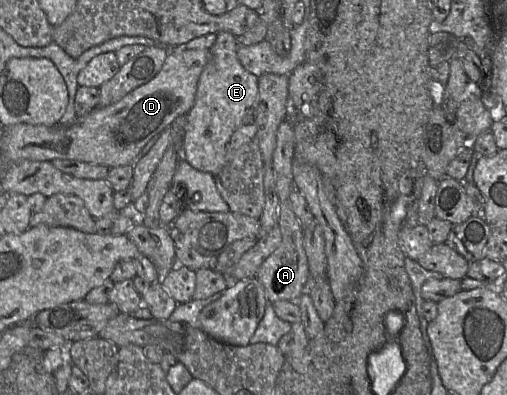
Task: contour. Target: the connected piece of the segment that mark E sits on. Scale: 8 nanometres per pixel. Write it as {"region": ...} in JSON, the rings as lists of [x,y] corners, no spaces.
{"region":[[[221,31],[209,49],[209,59],[197,84],[195,102],[187,115],[181,159],[199,171],[218,174],[231,157],[256,134],[258,77],[241,65],[237,39]]]}

